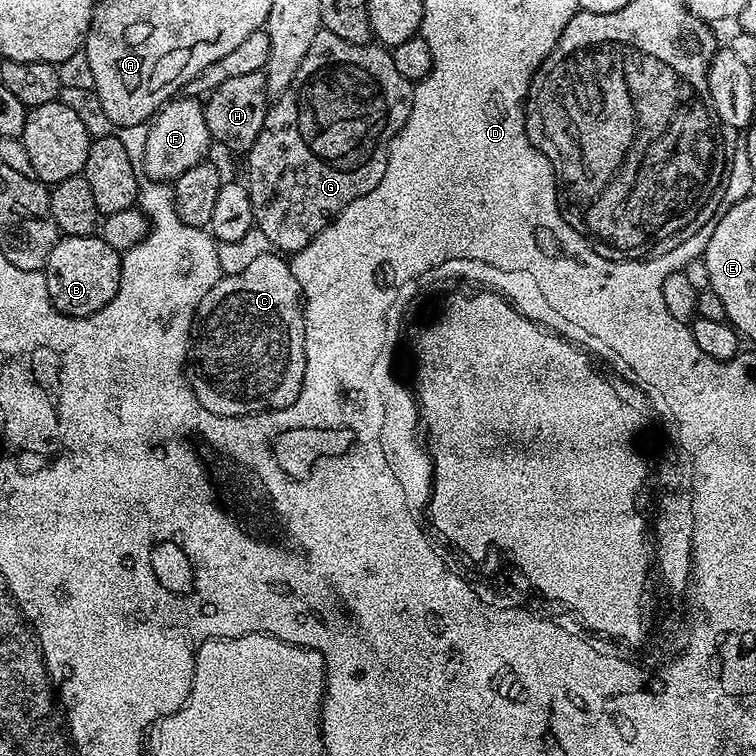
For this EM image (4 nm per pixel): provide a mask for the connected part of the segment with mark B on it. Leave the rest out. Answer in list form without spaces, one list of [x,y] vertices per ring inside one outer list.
[[[65,236],[50,250],[48,265],[42,270],[53,306],[64,316],[92,316],[118,294],[121,253],[106,246],[99,236]]]

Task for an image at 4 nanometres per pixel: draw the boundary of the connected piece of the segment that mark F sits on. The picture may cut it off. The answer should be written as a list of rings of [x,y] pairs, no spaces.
[[[173,98],[152,117],[148,124],[142,172],[149,180],[174,182],[192,166],[205,163],[208,144],[213,143],[206,126],[204,104],[196,98]]]

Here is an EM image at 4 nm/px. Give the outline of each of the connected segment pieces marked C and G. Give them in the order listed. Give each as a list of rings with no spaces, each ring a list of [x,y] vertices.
[[[275,251],[262,254],[242,274],[221,275],[220,281],[212,287],[210,294],[206,294],[203,307],[200,308],[198,327],[195,329],[195,351],[192,351],[192,364],[186,369],[186,375],[191,379],[191,384],[196,384],[200,396],[198,402],[210,414],[223,416],[253,416],[256,412],[270,412],[274,408],[290,406],[298,398],[304,385],[306,374],[306,338],[304,337],[304,305],[300,294],[300,283],[294,278],[291,263],[283,255]]]
[[[325,28],[314,34],[314,42],[310,42],[310,50],[306,50],[306,58],[302,58],[302,66],[294,74],[294,82],[275,97],[254,146],[246,153],[246,187],[254,206],[255,227],[270,238],[277,253],[301,252],[350,202],[362,198],[362,194],[370,194],[382,182],[388,145],[412,113],[413,87],[413,81],[398,74],[387,47],[376,42],[342,42],[338,34],[330,34]]]

